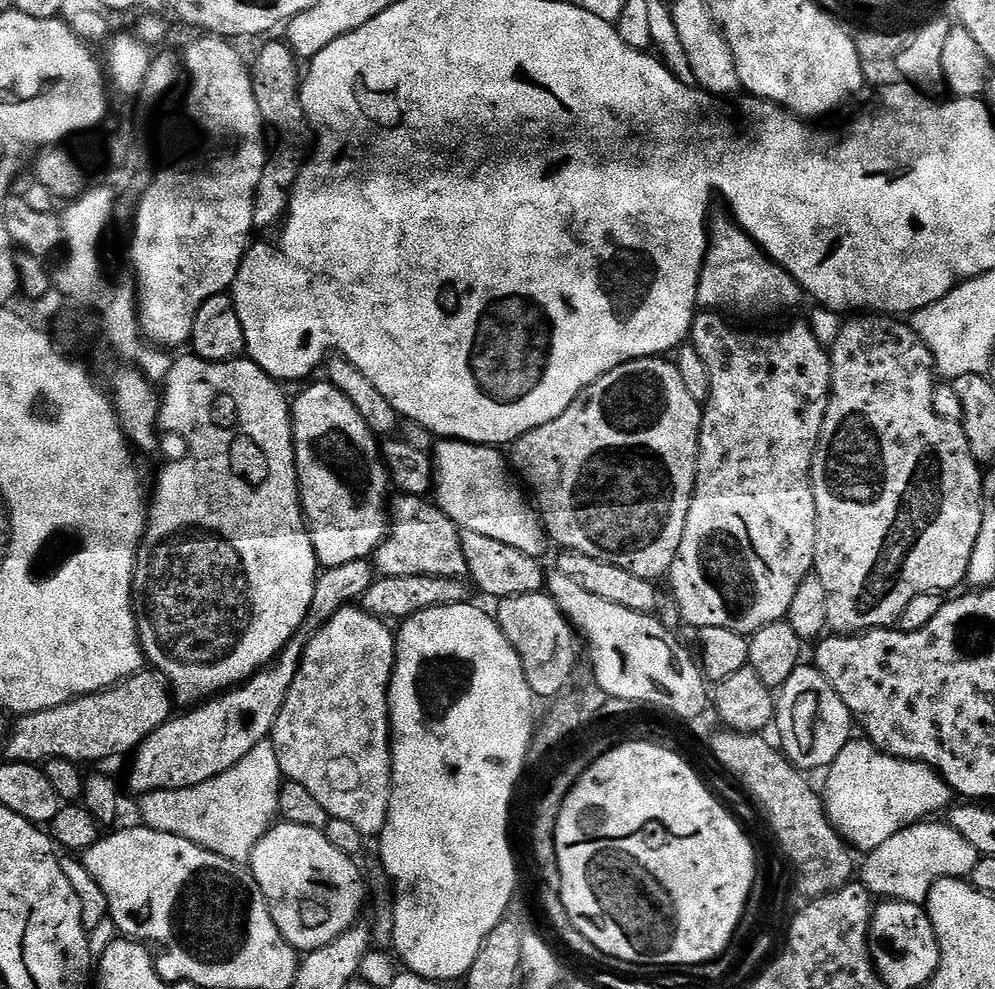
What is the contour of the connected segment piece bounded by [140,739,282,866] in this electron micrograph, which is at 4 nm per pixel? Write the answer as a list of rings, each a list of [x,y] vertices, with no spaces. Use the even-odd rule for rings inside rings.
[[[271,739],[258,742],[246,758],[237,768],[226,770],[206,782],[202,782],[193,788],[167,792],[149,792],[143,797],[144,809],[140,816],[147,827],[174,834],[178,838],[186,838],[222,858],[232,860],[241,866],[247,865],[252,858],[252,851],[258,846],[258,842],[268,833],[278,816],[278,794],[282,783],[282,773],[278,766],[278,754],[274,750]]]

